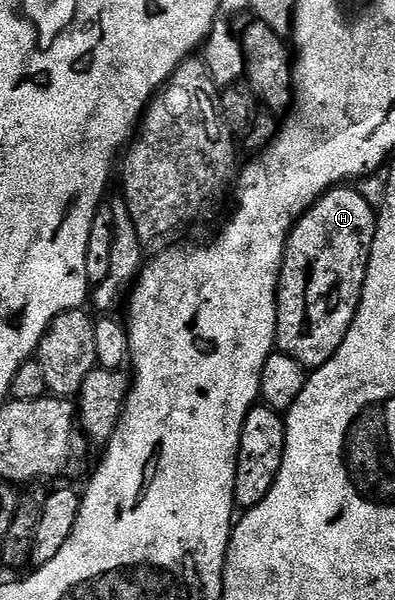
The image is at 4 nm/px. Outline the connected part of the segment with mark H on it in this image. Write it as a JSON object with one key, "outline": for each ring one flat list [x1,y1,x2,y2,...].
{"outline":[[337,187,328,190,324,196,317,199,300,216,299,221,292,226,292,233,288,236,288,242,286,243,284,262,280,268,280,286,276,292,276,349,281,353,289,353,294,359,298,359,298,363,302,363,304,368,309,371,322,367,332,358,334,351,338,351,338,347,342,347,342,339,346,339,346,331,350,331,350,327,354,323,354,315,358,311,362,299,362,287,366,283,366,271,370,263,370,251,374,243,377,220,377,210,370,203,366,203,366,199,362,199,359,188]]}

